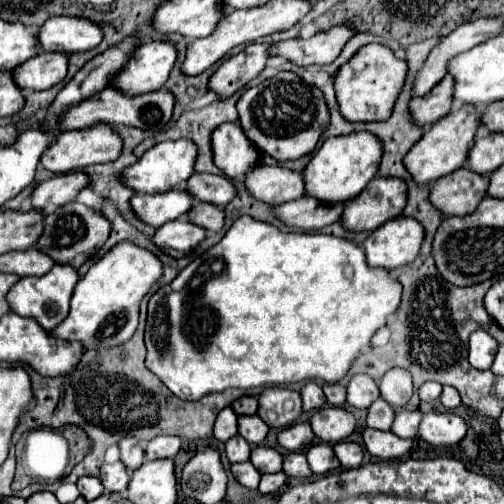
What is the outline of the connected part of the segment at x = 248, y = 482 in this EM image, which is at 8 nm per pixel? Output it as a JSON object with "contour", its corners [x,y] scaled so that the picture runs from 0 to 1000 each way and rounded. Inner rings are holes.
{"contour":[[[498,915],[462,919],[462,923],[458,923],[458,938],[462,938],[466,950],[470,950],[482,966],[490,966],[490,970],[510,970],[514,950],[518,950],[514,935],[498,923]]]}

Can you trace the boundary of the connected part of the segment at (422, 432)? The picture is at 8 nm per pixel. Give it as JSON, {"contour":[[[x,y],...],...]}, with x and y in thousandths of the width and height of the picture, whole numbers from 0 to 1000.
{"contour":[[[847,819],[831,843],[831,867],[859,887],[903,883],[923,867],[927,843],[899,819]]]}

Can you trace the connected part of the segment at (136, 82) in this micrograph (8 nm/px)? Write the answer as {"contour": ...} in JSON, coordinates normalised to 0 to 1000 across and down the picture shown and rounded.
{"contour":[[[335,81],[288,85],[264,101],[216,169],[256,192],[315,181],[343,137],[347,117],[351,101]]]}

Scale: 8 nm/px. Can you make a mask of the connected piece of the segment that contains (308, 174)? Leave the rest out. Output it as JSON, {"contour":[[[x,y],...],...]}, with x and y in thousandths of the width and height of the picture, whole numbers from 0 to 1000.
{"contour":[[[728,260],[645,276],[601,339],[605,387],[625,391],[641,407],[685,403],[708,391],[724,375],[724,367],[748,347],[756,308],[760,308],[756,280]]]}

